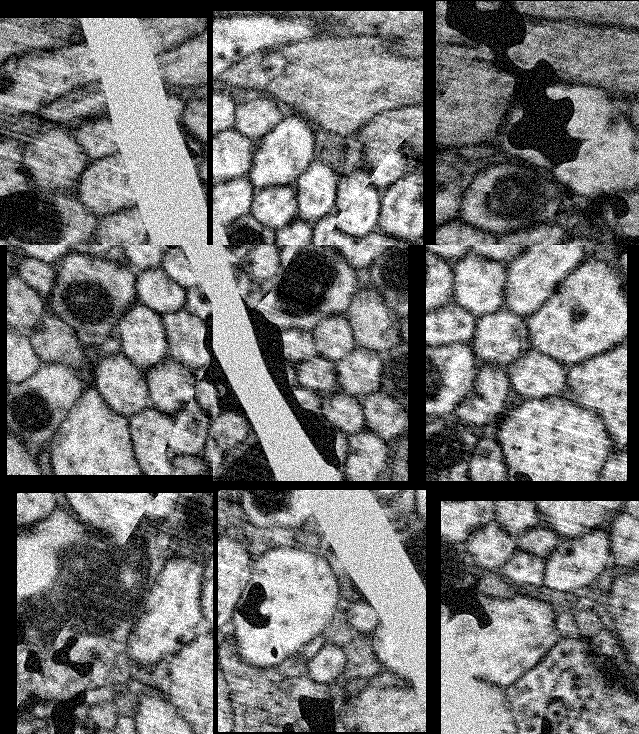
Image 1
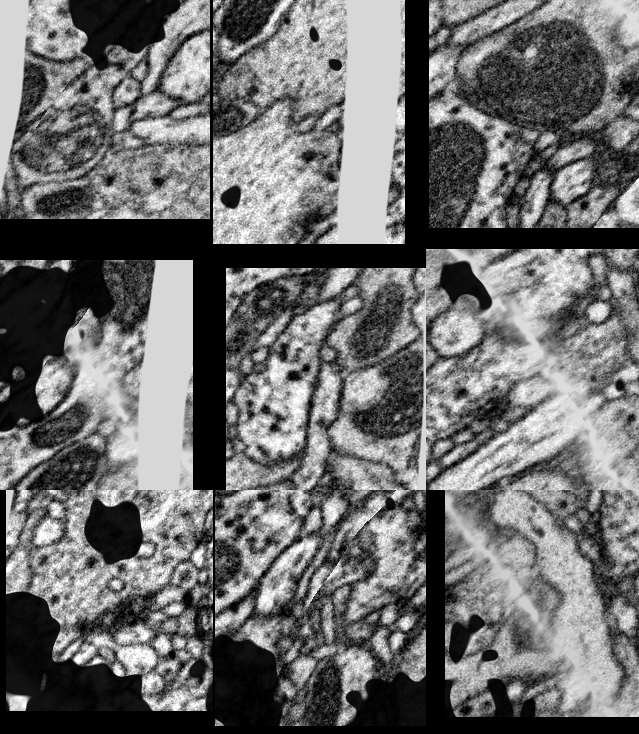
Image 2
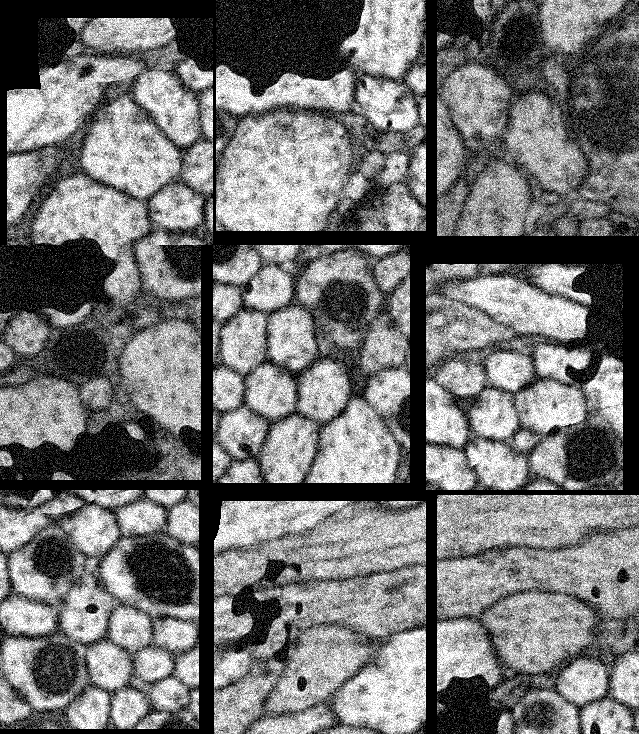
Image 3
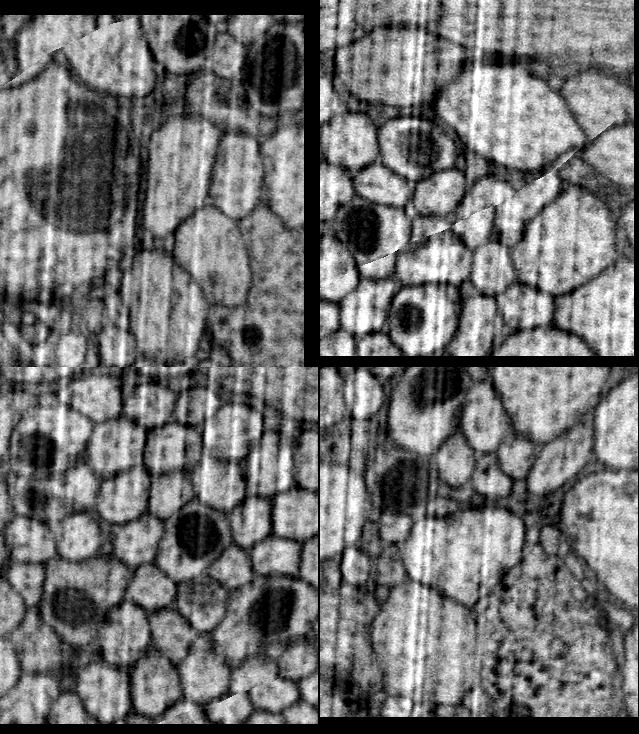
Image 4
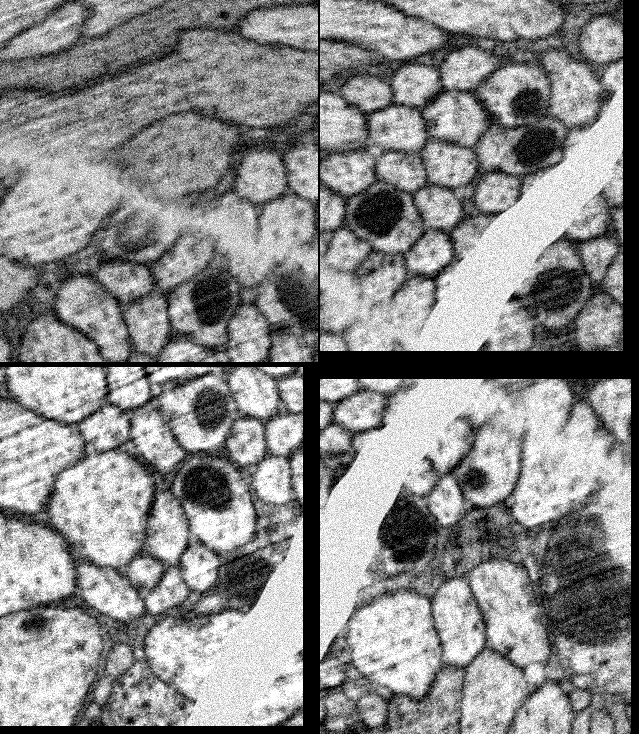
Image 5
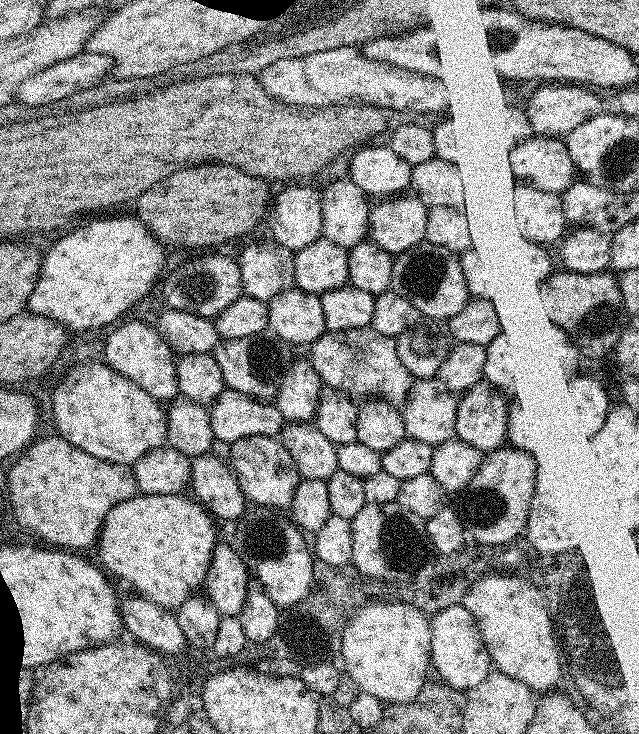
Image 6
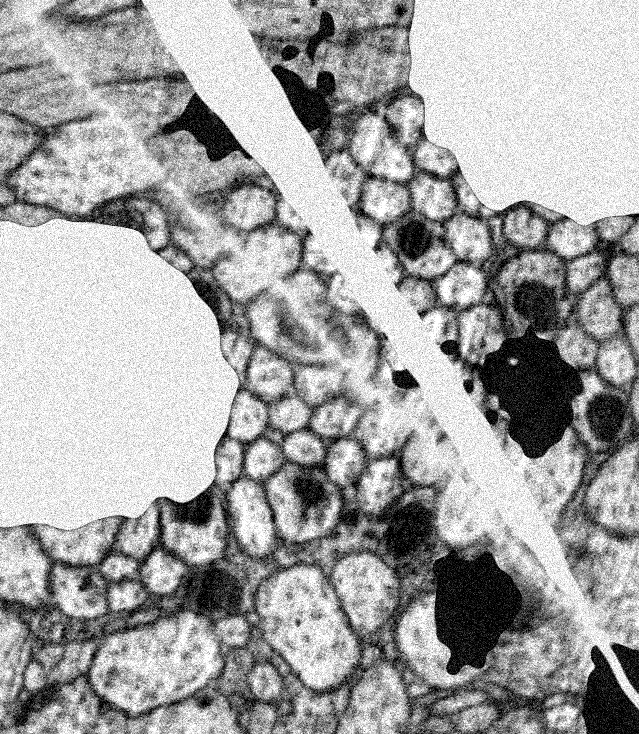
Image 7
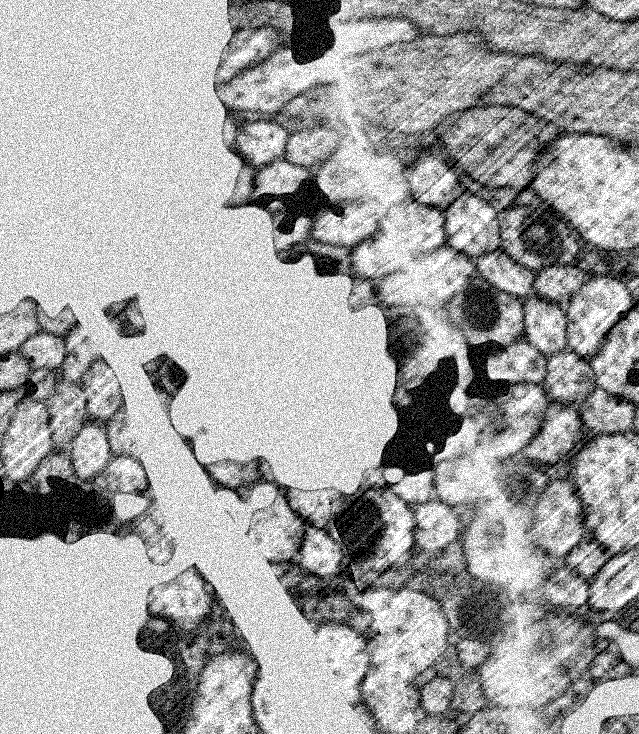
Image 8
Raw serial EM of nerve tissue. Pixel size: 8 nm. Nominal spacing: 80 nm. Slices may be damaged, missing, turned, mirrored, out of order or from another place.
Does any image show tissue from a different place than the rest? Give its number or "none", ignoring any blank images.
2

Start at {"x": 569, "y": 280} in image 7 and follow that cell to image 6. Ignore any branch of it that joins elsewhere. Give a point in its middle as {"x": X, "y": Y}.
{"x": 636, "y": 286}

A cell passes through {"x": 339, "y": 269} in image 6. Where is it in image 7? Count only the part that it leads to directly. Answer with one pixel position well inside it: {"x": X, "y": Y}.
{"x": 273, "y": 252}

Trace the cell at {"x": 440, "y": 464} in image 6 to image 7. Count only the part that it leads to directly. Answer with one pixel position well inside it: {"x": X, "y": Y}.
{"x": 383, "y": 428}

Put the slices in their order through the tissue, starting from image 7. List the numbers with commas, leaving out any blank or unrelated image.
7, 3, 1, 8, 5, 4, 6

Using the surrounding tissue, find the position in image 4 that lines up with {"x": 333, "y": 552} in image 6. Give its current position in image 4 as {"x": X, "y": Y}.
{"x": 367, "y": 398}

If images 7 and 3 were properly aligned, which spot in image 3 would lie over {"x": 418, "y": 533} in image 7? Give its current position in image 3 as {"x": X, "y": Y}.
{"x": 527, "y": 45}

